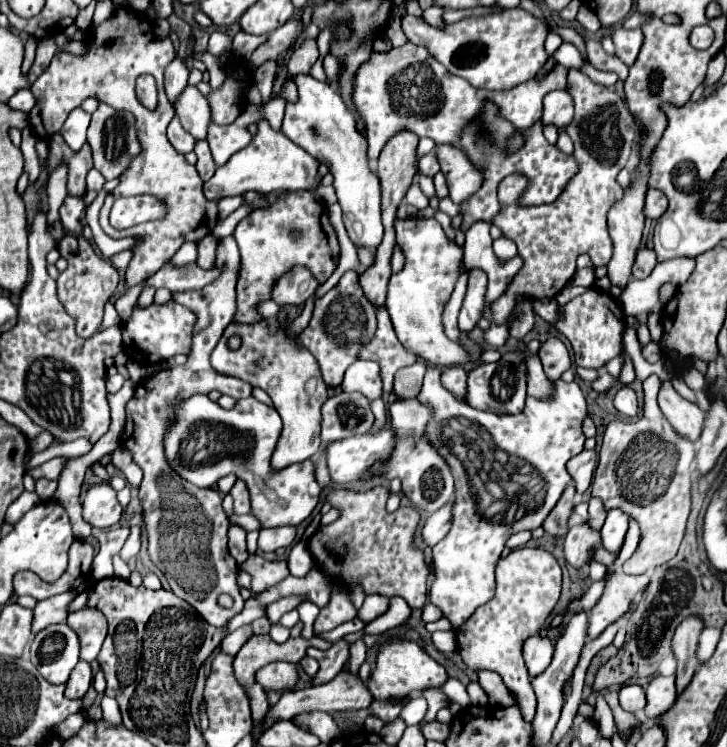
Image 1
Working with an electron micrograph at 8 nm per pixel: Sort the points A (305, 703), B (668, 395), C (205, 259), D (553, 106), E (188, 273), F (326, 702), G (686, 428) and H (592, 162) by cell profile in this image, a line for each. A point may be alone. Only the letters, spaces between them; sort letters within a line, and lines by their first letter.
A F
B G
C
D
E
H

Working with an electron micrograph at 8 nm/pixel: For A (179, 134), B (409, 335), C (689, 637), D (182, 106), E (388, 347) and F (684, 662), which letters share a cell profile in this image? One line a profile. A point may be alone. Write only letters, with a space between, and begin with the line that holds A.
A
B
C F
D
E

